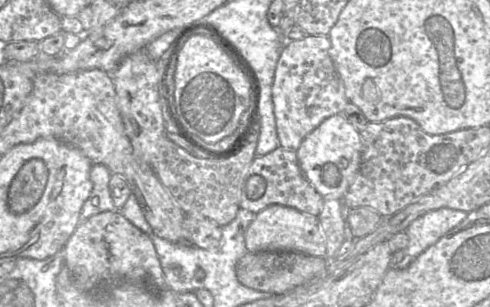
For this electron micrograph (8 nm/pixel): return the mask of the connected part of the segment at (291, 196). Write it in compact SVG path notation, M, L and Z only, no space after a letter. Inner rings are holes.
M281 146L263 157L255 157L241 185L240 208L257 214L274 204L294 208L302 213L317 217L324 204L322 195L316 191L302 173L296 151L287 150Z

